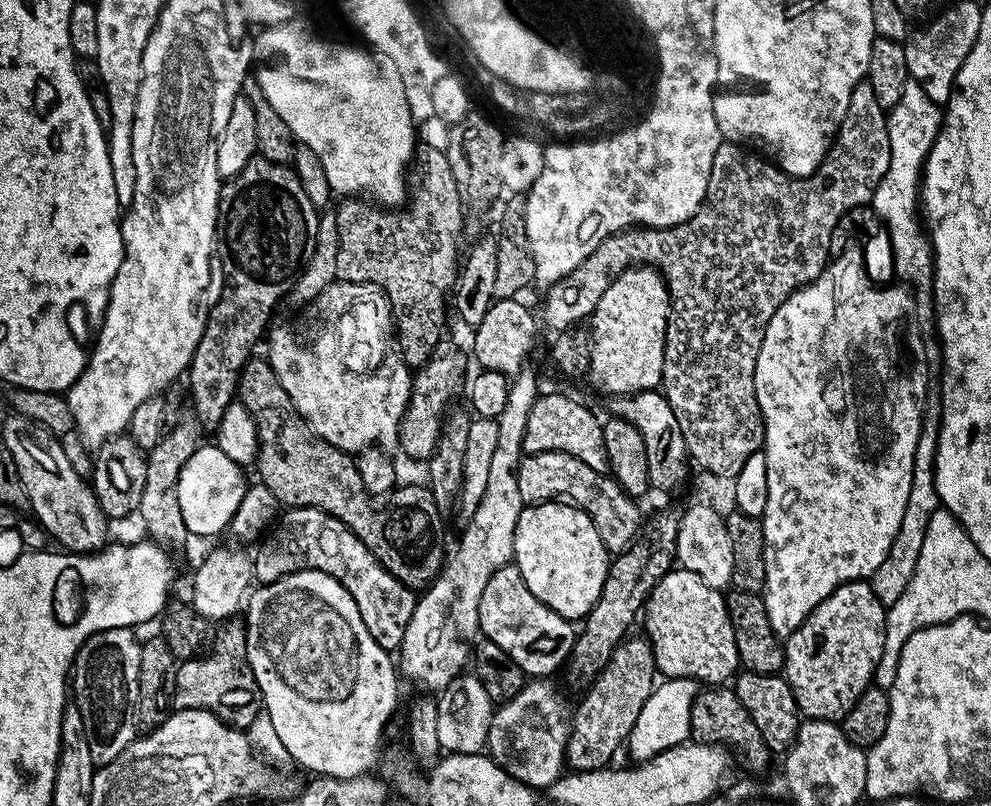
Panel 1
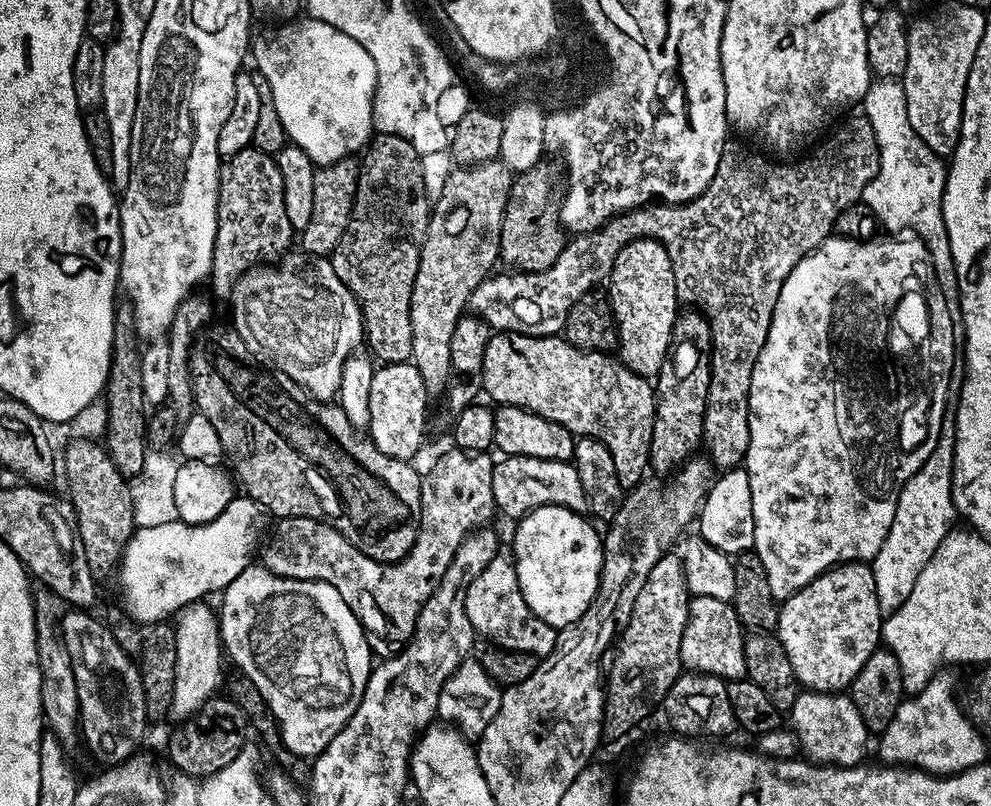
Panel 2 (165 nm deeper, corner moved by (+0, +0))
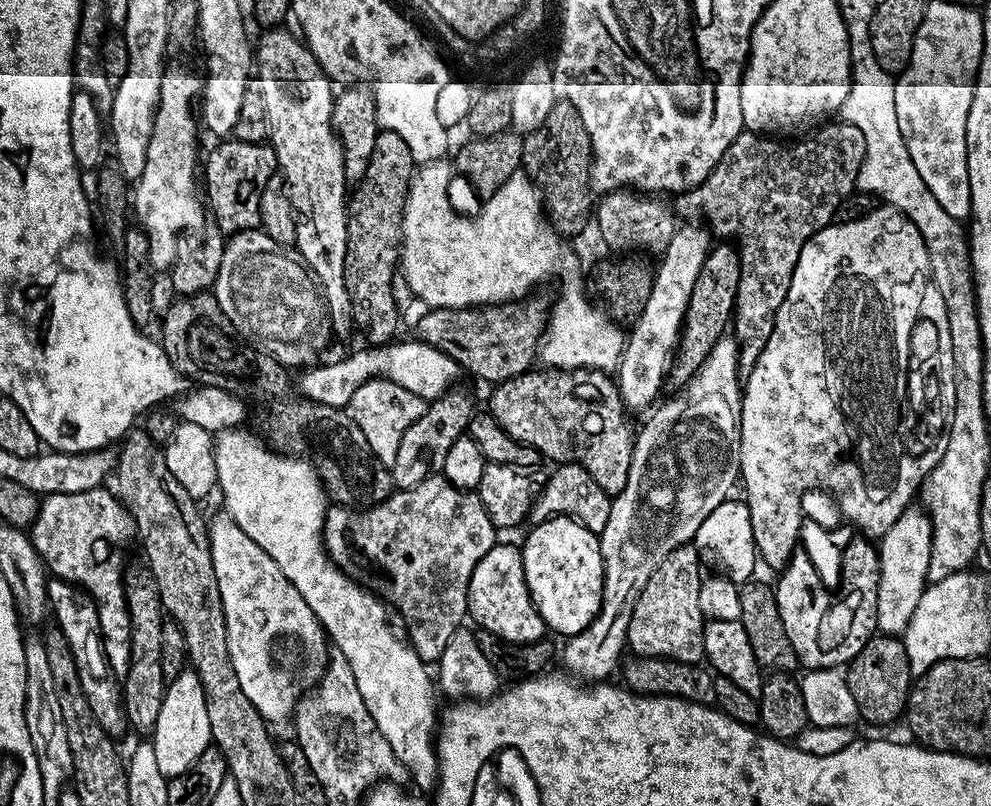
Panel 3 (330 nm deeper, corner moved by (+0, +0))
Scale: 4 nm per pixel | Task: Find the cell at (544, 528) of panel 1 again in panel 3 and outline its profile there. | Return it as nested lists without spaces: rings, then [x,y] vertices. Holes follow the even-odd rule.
[[[551,516],[546,522],[529,529],[528,537],[522,543],[528,592],[551,631],[553,628],[561,632],[564,638],[577,636],[600,612],[604,589],[600,537],[569,516]]]

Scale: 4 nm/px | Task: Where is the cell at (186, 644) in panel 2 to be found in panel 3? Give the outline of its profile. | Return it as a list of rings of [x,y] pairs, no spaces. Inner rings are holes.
[[[185,668],[167,683],[158,721],[150,734],[150,743],[158,770],[166,778],[182,775],[211,745],[212,727],[206,711],[205,691],[195,669]]]

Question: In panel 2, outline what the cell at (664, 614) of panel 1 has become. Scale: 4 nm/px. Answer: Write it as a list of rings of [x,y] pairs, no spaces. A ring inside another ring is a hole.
[[[692,596],[688,601],[688,621],[682,634],[681,665],[689,672],[718,676],[725,682],[741,679],[746,673],[744,638],[746,632],[736,609],[722,598]]]

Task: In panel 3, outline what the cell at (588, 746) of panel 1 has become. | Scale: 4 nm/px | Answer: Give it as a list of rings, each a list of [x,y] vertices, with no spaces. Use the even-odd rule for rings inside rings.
[[[683,544],[666,558],[650,574],[650,582],[638,594],[638,602],[632,611],[628,627],[627,647],[640,658],[667,658],[687,664],[700,664],[704,660],[704,626],[706,617],[698,606],[698,590],[702,579],[702,561],[695,545]]]

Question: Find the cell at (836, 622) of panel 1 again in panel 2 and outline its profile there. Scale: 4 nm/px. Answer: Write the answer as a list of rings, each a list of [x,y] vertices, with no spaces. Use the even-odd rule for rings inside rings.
[[[844,562],[814,578],[814,582],[810,582],[780,604],[780,617],[774,635],[782,642],[786,658],[790,658],[790,666],[794,666],[796,682],[801,689],[837,694],[851,689],[852,680],[858,670],[866,666],[866,658],[877,652],[882,640],[882,617],[871,567],[864,562]]]

